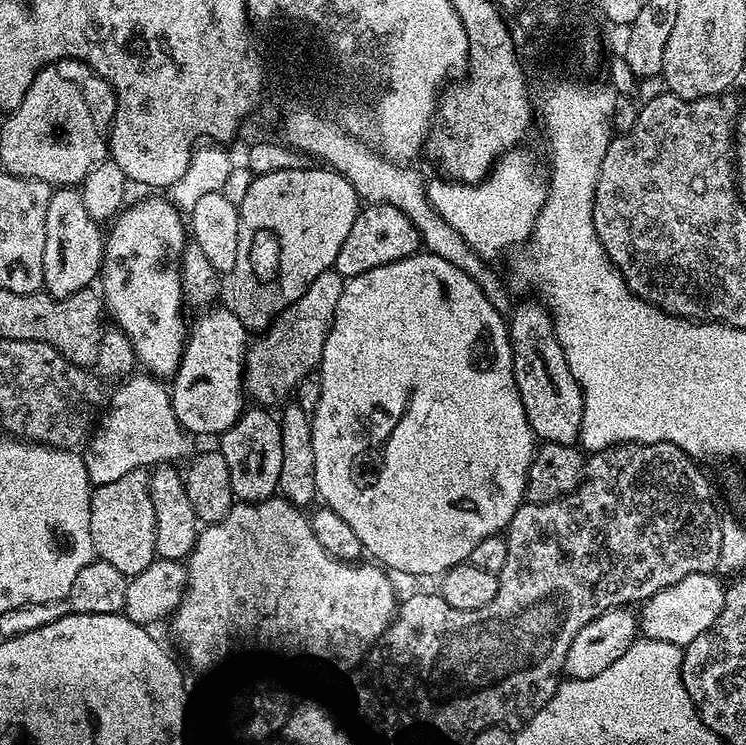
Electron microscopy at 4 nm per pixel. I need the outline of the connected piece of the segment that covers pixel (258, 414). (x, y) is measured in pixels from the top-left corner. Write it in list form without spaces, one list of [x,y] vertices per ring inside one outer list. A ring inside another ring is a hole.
[[[262,406],[247,407],[230,427],[218,438],[218,451],[230,468],[233,497],[243,503],[269,500],[279,487],[278,475],[282,470],[282,434],[279,419]]]

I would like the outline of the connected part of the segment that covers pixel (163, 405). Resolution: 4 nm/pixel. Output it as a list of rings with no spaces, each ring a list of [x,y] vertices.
[[[145,372],[129,375],[116,390],[110,400],[110,406],[101,420],[97,421],[82,450],[82,458],[86,466],[88,481],[94,486],[105,485],[122,478],[130,470],[152,468],[162,463],[178,462],[186,455],[191,439],[176,421],[173,414],[172,399],[167,387],[157,377]]]

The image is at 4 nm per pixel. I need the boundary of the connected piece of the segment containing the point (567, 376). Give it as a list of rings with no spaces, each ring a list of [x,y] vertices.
[[[539,299],[524,300],[521,304],[519,301],[513,307],[507,325],[514,378],[533,432],[544,442],[579,441],[584,399],[556,337],[551,312]]]

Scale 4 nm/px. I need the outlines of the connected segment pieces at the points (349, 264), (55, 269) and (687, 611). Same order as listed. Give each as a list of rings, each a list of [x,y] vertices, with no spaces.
[[[368,204],[361,207],[356,216],[354,226],[350,226],[350,234],[346,234],[346,242],[342,242],[342,250],[338,250],[334,270],[345,278],[358,274],[366,274],[366,270],[414,256],[421,251],[422,241],[414,222],[392,205]]]
[[[60,186],[53,191],[50,206],[46,206],[46,246],[42,250],[43,291],[55,297],[69,296],[89,287],[99,277],[106,239],[100,228],[98,221],[86,214],[79,187]]]
[[[713,573],[692,574],[666,590],[659,591],[643,603],[640,610],[640,630],[649,640],[670,642],[687,647],[694,638],[707,630],[718,618],[725,605],[725,585]]]

